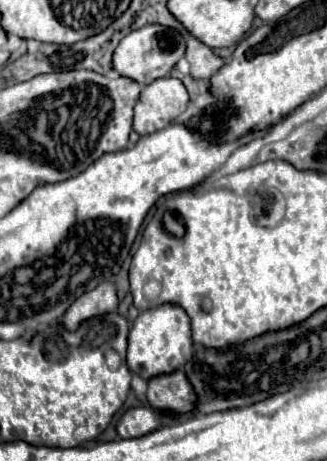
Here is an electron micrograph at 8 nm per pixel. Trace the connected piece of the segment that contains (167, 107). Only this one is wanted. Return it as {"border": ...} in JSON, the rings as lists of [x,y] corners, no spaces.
{"border":[[[163,77],[153,81],[141,91],[139,103],[135,105],[133,129],[139,135],[155,133],[171,125],[189,105],[185,85],[175,77]]]}

